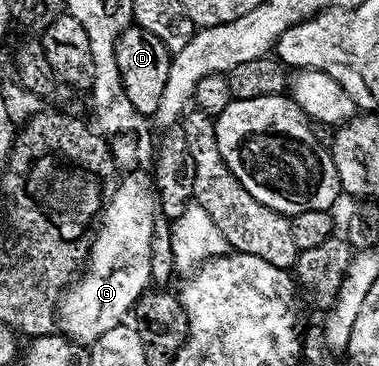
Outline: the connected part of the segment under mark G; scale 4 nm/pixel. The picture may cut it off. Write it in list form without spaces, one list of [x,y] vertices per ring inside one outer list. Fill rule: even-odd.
[[[127,175],[116,184],[102,207],[85,268],[63,291],[58,303],[58,328],[64,337],[90,347],[105,331],[124,324],[136,301],[148,292],[151,280],[151,244],[155,234],[157,201],[143,175]]]

